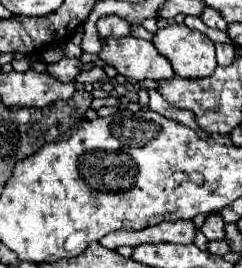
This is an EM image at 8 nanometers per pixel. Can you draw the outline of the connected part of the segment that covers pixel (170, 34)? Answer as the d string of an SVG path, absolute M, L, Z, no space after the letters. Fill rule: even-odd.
M168 24L152 38L156 50L168 58L176 76L180 78L206 78L214 72L214 42L186 24Z

